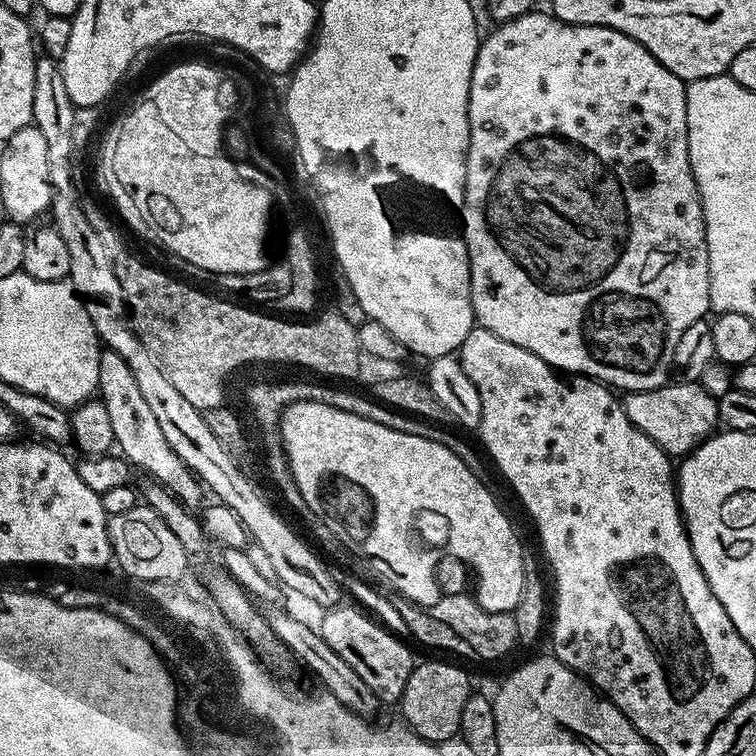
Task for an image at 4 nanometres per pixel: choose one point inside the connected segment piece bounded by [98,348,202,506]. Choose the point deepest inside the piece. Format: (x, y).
(139, 440)

